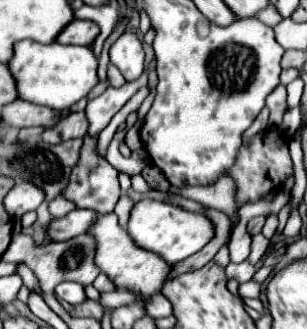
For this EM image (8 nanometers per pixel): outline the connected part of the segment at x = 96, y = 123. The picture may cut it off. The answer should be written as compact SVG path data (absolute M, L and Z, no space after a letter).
M154 57L150 62L149 68L143 72L141 77L139 77L133 85L125 83L125 85L119 87L119 89L107 89L103 95L99 95L99 97L95 97L95 99L91 99L91 101L87 103L85 115L87 115L87 119L89 119L89 129L87 129L87 135L89 135L89 137L99 135L99 133L109 125L111 117L133 97L133 93L135 93L139 87L143 87L145 83L148 83L149 74L155 69L156 63L157 61Z

